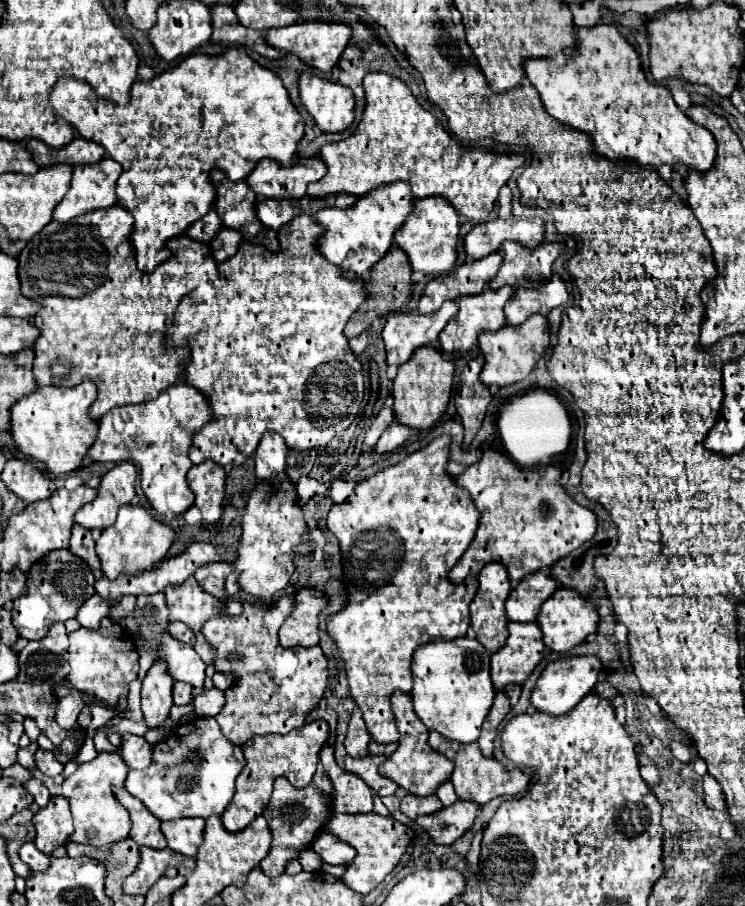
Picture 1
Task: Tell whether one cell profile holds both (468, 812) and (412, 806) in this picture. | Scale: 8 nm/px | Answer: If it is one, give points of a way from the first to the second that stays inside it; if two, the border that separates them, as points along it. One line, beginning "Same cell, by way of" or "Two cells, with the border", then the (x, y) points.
Two cells, with the border (414, 820), (420, 816), (431, 816), (433, 813), (438, 813), (444, 807)

